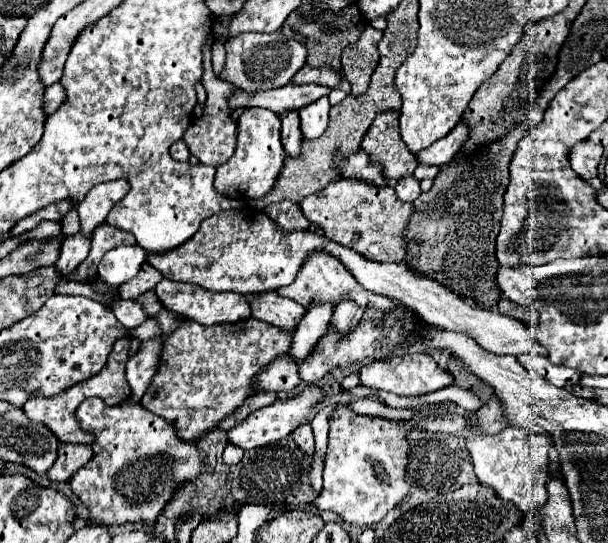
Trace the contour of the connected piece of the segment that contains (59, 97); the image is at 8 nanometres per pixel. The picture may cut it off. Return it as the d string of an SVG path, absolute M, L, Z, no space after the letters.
M55 83L45 89L45 113L47 115L55 113L63 101L65 101L65 89L61 83Z

